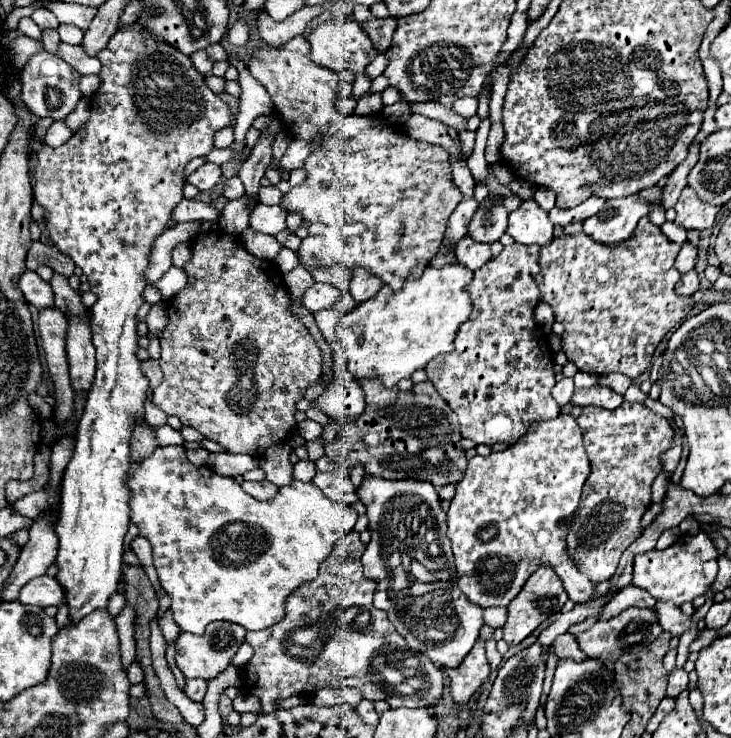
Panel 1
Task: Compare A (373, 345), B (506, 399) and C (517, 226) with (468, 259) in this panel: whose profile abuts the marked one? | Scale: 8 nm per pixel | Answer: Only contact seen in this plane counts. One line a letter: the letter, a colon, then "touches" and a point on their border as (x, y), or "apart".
A: touches (463, 266)
B: touches (483, 265)
C: apart

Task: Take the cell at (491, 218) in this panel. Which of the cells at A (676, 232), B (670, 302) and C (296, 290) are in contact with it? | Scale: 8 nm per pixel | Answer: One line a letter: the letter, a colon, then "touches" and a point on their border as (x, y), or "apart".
A: apart
B: apart
C: apart

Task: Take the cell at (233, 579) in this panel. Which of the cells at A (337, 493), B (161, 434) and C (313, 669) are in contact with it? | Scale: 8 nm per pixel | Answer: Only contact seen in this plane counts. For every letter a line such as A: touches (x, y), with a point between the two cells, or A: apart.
A: touches (327, 495)
B: touches (170, 445)
C: touches (300, 585)

